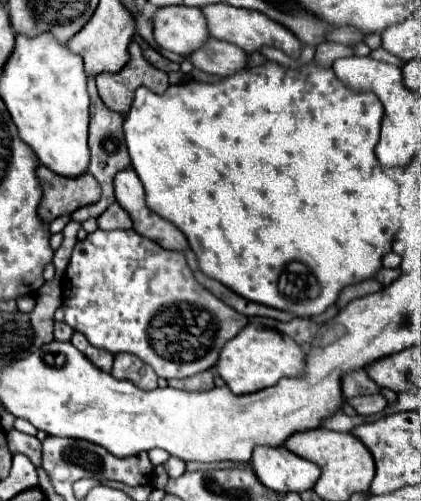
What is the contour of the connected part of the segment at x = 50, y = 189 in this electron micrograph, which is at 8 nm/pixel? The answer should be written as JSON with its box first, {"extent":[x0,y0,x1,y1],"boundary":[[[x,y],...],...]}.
{"extent":[36,167,100,223],"boundary":[[[38,167],[36,175],[44,191],[38,205],[38,217],[44,223],[50,223],[62,215],[70,215],[76,209],[92,205],[100,199],[100,185],[90,173],[84,173],[80,179],[60,179],[60,175],[52,175],[52,171],[46,167]]]}

